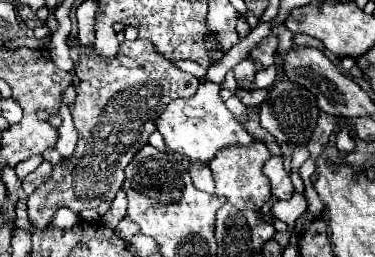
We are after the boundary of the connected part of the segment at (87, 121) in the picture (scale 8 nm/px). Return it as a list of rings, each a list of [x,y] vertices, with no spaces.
[[[135,40],[135,42],[123,42],[119,46],[119,52],[113,60],[101,60],[95,50],[81,48],[81,62],[77,64],[77,76],[79,76],[79,88],[77,88],[77,100],[71,106],[73,122],[79,132],[79,142],[71,158],[65,158],[63,164],[53,168],[53,176],[49,182],[45,182],[37,192],[33,192],[27,200],[29,206],[29,220],[35,228],[47,228],[53,220],[53,214],[57,208],[67,206],[75,210],[77,214],[85,208],[97,208],[101,202],[111,202],[121,190],[121,184],[125,180],[125,166],[133,160],[137,150],[147,144],[147,138],[157,130],[155,120],[161,116],[165,104],[177,100],[177,98],[189,98],[197,92],[199,80],[179,68],[173,66],[173,62],[159,56],[149,40]]]

